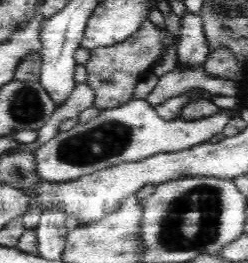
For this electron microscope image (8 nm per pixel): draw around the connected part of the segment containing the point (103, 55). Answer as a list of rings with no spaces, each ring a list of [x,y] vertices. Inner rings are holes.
[[[145,21],[131,36],[114,45],[97,47],[91,50],[89,60],[84,67],[88,77],[86,83],[95,91],[93,107],[113,109],[127,104],[134,98],[134,88],[150,73],[163,54],[163,48],[177,44],[178,39],[167,29],[159,29],[151,21]]]

